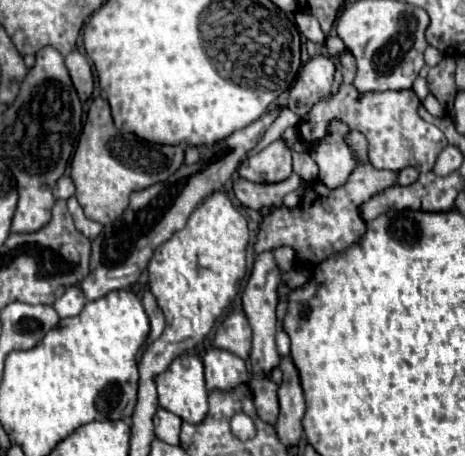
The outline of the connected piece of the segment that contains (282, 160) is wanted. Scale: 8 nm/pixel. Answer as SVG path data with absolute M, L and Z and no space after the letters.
M284 139L270 143L256 155L250 155L240 165L240 177L252 183L280 183L292 173L292 151Z

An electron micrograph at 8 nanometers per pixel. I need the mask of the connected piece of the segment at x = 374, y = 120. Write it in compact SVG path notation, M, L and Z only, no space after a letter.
M344 53L342 55L342 73L344 73L344 81L340 85L338 95L322 99L320 103L316 103L316 107L312 107L312 111L300 119L298 123L298 131L300 131L300 139L304 139L306 143L316 143L320 137L326 135L328 129L328 121L330 119L340 119L344 121L350 129L360 131L366 141L368 141L368 159L376 169L390 169L390 171L402 171L406 167L414 167L418 171L432 171L436 157L442 153L442 149L446 149L446 137L444 133L432 125L426 123L420 115L418 115L418 97L414 91L384 91L384 93L376 93L376 95L356 95L356 89L352 87L352 79L354 79L354 59L352 55Z

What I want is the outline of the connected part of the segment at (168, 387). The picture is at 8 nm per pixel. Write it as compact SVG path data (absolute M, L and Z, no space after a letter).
M178 355L170 367L156 375L156 389L158 389L158 403L160 407L172 411L182 421L200 423L208 411L208 391L204 385L204 367L202 361L194 355Z

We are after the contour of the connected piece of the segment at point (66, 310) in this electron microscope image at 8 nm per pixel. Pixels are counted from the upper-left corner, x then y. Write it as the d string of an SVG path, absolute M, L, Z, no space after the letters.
M68 287L64 291L64 295L54 301L52 307L56 309L56 313L60 317L72 317L72 315L78 315L82 311L84 303L86 303L86 297L84 297L82 289L80 287Z

